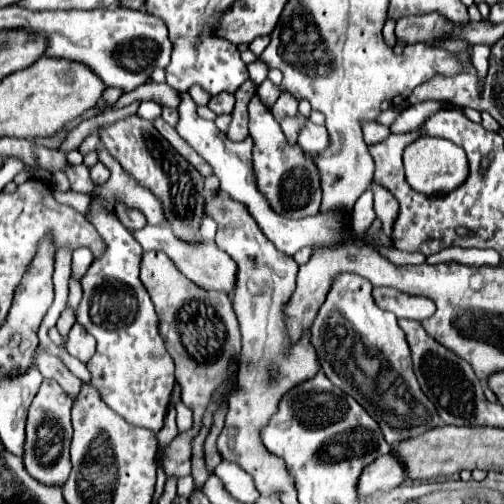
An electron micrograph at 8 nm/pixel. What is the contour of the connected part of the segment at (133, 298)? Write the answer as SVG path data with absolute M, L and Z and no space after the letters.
M91 201L87 218L106 244L104 254L94 258L88 272L82 276L84 296L76 308L76 322L82 324L98 342L96 354L86 364L92 376L90 384L126 422L158 432L170 404L174 362L158 334L158 316L150 296L138 278L142 246L116 216L106 214L100 208L99 202Z

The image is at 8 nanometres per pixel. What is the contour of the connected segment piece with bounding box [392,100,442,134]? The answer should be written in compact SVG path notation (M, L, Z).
M424 100L420 104L410 104L392 124L392 132L396 134L404 134L410 130L418 130L422 128L424 120L432 114L436 114L438 110L442 110L442 104L436 100Z

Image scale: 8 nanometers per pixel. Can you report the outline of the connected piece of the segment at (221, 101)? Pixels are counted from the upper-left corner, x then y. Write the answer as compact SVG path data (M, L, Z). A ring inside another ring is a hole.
M222 92L217 96L212 96L210 102L208 102L208 108L212 108L218 116L220 116L220 114L230 114L234 105L234 96L227 92Z

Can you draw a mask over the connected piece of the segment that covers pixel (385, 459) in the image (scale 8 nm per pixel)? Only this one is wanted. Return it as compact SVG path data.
M390 452L376 458L376 462L364 468L364 474L360 474L360 482L356 484L356 492L362 498L376 490L392 490L400 486L402 480L404 480L404 470L398 458Z

